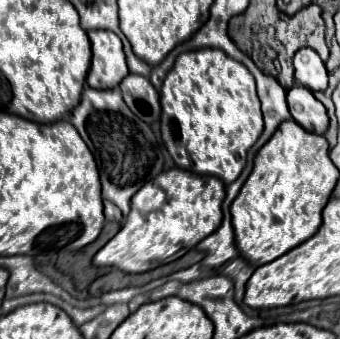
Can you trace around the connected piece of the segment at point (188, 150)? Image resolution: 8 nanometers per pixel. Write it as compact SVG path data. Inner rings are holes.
M201 48L177 56L175 66L169 70L161 88L161 108L161 134L169 142L165 150L169 152L175 166L197 174L217 176L223 184L231 184L239 176L247 148L259 138L263 130L255 78L241 62L229 58L217 48Z

